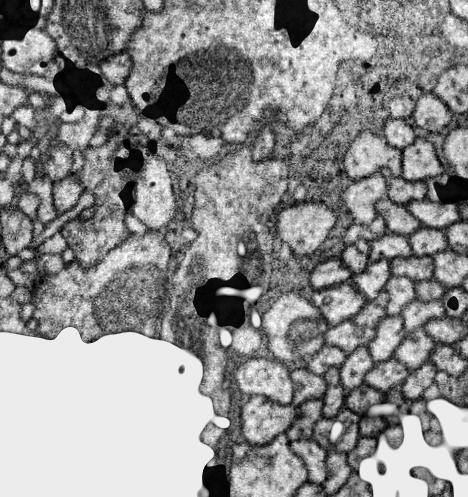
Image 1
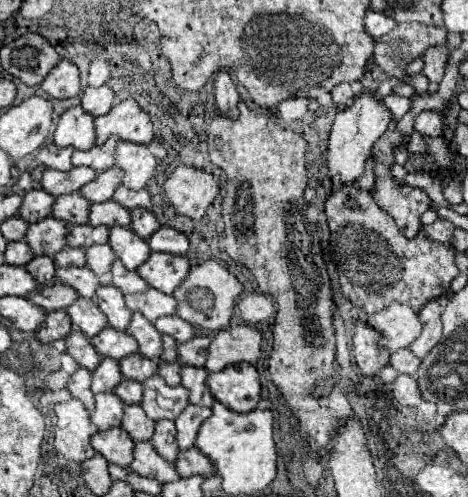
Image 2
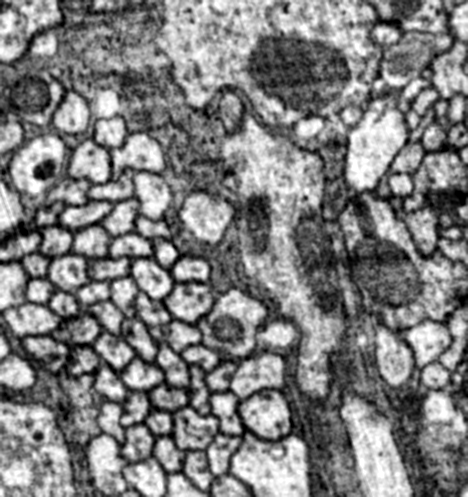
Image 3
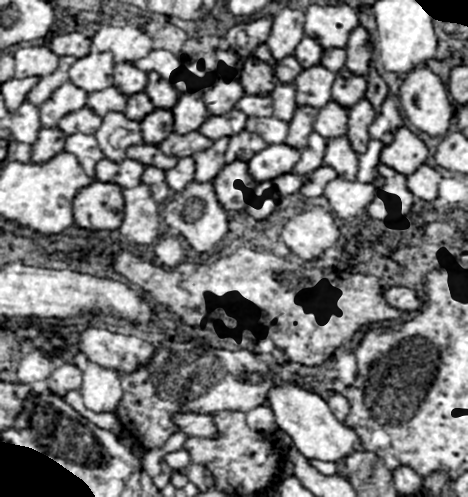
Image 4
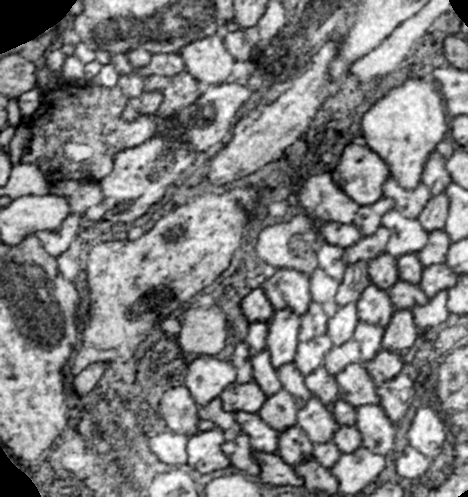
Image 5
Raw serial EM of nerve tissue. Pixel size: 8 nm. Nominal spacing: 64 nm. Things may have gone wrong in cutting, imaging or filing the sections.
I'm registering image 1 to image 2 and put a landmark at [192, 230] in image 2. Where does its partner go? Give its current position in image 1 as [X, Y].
[302, 262]

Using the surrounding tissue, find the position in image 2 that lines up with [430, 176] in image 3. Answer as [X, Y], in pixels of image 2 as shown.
[418, 161]

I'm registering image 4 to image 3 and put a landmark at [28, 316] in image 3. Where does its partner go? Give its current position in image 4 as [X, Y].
[289, 28]

